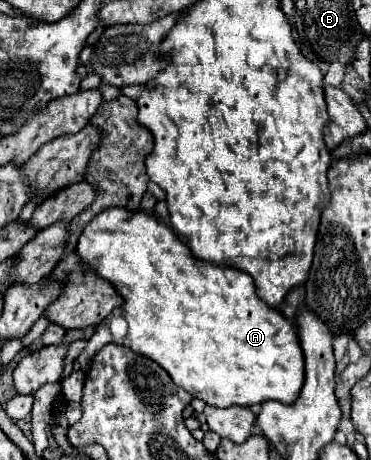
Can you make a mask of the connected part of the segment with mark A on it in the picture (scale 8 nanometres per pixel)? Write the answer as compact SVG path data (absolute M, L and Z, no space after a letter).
M117 206L97 214L81 232L75 252L81 262L97 276L115 286L123 298L123 306L113 316L123 316L129 324L123 346L161 364L177 386L193 398L201 398L209 406L251 406L265 400L291 404L303 386L305 366L297 330L275 310L257 298L249 274L197 260L187 242L183 242L157 216L143 210L121 210Z

